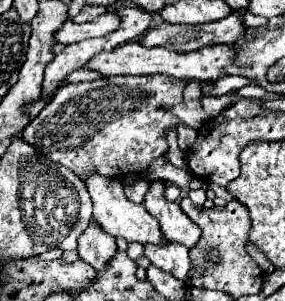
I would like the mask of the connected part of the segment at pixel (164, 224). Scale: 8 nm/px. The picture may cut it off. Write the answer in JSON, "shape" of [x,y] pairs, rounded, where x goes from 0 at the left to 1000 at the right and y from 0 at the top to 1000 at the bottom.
{"shape":[[[565,598],[530,605],[523,631],[509,645],[502,684],[516,691],[516,704],[537,724],[551,724],[565,771],[586,797],[677,824],[705,784],[705,757],[649,718],[649,704],[628,691],[621,671],[579,664],[572,638],[579,638],[579,605],[565,605]]]}

